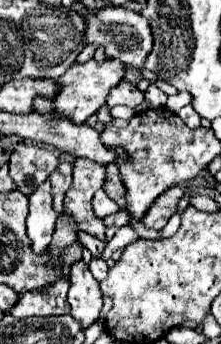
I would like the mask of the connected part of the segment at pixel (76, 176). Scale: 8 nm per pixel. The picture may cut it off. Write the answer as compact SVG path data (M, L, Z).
M78 159L73 165L73 179L70 189L64 198L63 213L74 217L76 231L84 231L88 235L106 241L104 223L92 209L94 193L104 185L106 169L94 161Z

